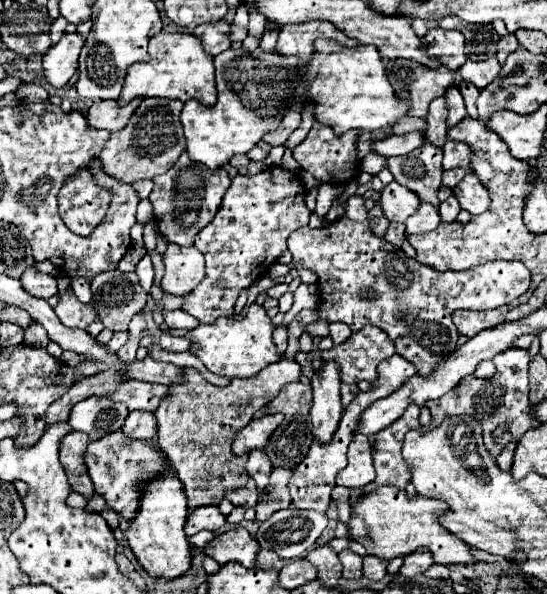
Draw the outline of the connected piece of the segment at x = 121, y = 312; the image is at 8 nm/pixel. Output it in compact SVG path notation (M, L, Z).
M119 270L103 272L91 282L91 290L93 290L93 302L91 304L95 306L103 326L109 330L127 330L131 318L135 314L139 314L147 302L147 292L141 288L135 272L119 272Z

